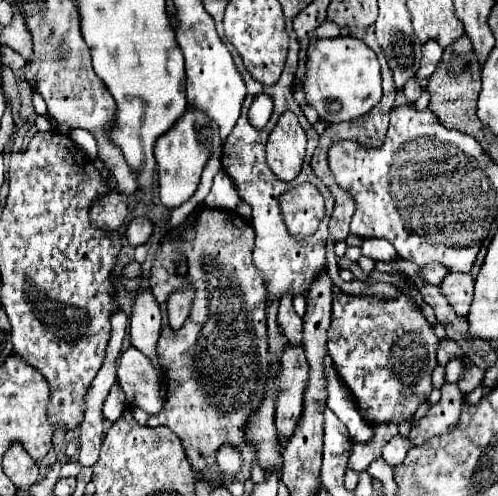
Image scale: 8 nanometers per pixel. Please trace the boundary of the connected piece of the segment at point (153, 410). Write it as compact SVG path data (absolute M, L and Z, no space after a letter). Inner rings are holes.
M136 347L126 349L120 355L118 383L126 393L128 403L138 405L148 415L160 413L166 401L166 391L152 363Z

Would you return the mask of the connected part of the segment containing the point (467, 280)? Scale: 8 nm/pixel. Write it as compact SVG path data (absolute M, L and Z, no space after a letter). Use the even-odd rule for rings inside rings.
M450 273L442 285L440 285L444 297L448 299L448 303L454 307L454 311L458 315L468 315L468 309L472 305L472 275L470 273Z

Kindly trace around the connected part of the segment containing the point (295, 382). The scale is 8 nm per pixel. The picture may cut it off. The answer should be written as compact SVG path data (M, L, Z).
M286 345L280 357L280 365L282 369L276 379L276 431L282 437L282 443L286 445L302 415L302 401L308 385L310 367L304 357L302 345Z

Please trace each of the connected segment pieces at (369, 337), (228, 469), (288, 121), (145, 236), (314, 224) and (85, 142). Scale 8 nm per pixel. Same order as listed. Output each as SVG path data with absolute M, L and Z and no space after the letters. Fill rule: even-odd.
M334 287L328 353L340 381L354 395L360 415L372 423L404 423L432 391L432 369L440 339L410 295L382 299L346 295Z
M224 445L218 451L216 461L218 461L222 473L236 473L240 469L240 453L234 447L230 447L230 445Z
M284 113L274 127L268 145L268 165L272 173L282 181L292 181L304 163L306 135L294 113Z
M136 217L136 219L128 225L128 229L126 229L126 239L128 239L134 247L138 247L138 245L148 243L152 231L154 231L154 223L152 223L150 219Z
M304 183L280 197L280 209L288 231L304 239L318 229L324 217L324 197L312 183Z
M74 129L74 131L70 131L70 137L72 137L72 141L76 143L78 149L82 149L90 159L94 159L96 141L94 141L92 133L88 133L86 129Z

